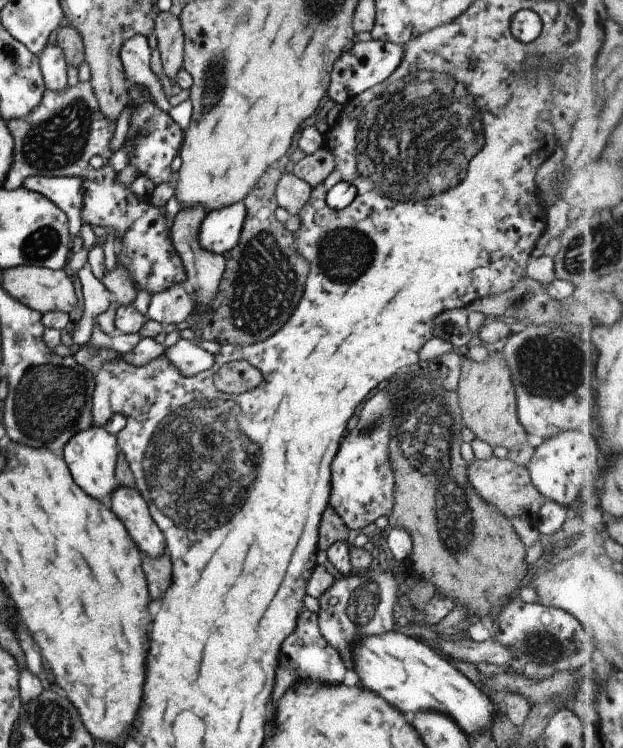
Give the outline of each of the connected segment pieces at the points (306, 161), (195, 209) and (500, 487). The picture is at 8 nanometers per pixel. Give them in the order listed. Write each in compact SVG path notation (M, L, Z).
M321 142L319 149L313 152L313 154L305 155L301 160L294 162L292 172L299 180L303 180L312 189L317 184L321 184L329 176L333 166L335 164L331 165L327 155L327 148Z
M197 204L197 206L191 206L191 208L180 208L179 212L174 216L171 228L171 246L173 250L177 252L179 260L183 266L183 277L185 278L185 285L192 296L195 296L195 304L197 304L197 310L195 314L191 314L183 322L175 324L175 329L180 331L185 328L193 328L197 322L199 322L199 314L207 312L209 306L211 306L211 300L215 298L215 292L217 292L217 284L221 280L224 271L224 259L222 255L211 254L211 252L205 252L199 244L197 244L197 230L199 230L200 222L203 220L207 212L205 206Z
M491 456L487 460L474 459L465 469L465 476L473 492L487 504L493 504L505 518L526 519L529 525L534 526L538 521L537 512L546 502L546 499L537 492L531 484L527 466L513 462L508 458L499 459Z

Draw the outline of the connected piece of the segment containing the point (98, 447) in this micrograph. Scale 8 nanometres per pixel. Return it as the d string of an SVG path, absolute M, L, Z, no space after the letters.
M90 425L89 428L73 434L62 448L62 458L67 464L73 482L93 500L100 502L108 500L117 482L114 470L117 458L116 436L110 434L104 427Z

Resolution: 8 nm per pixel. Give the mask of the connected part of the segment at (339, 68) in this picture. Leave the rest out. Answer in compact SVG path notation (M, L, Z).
M370 41L356 42L343 51L333 62L327 84L327 96L335 103L345 104L347 98L353 98L364 90L383 82L398 66L403 56L403 45L390 42Z

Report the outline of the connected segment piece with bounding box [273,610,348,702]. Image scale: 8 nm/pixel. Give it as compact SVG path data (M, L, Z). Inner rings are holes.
M303 610L297 618L297 626L289 638L285 638L281 646L281 656L277 664L277 686L273 690L273 702L281 698L281 694L301 678L301 684L311 686L311 684L341 684L343 676L348 666L339 658L339 652L331 648L319 632L317 616L313 612Z

